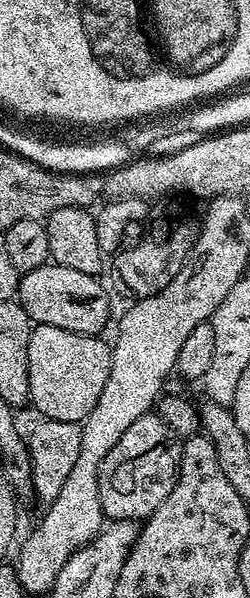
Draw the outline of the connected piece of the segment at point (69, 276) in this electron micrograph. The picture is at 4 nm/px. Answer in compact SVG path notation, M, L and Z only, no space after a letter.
M51 262L31 272L21 273L16 299L24 306L34 324L60 326L60 330L72 330L85 336L92 336L101 333L101 328L110 320L110 296L102 289L102 282L99 277L80 274L80 270L68 270L68 266Z

